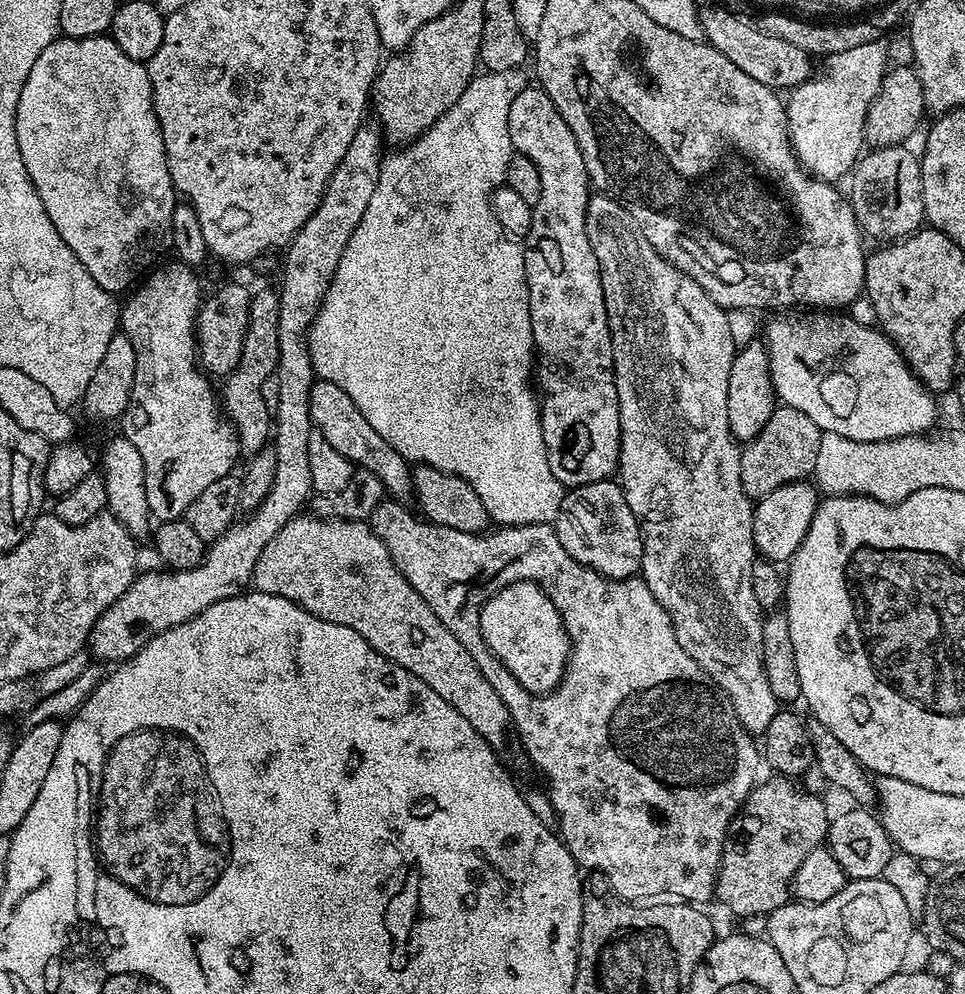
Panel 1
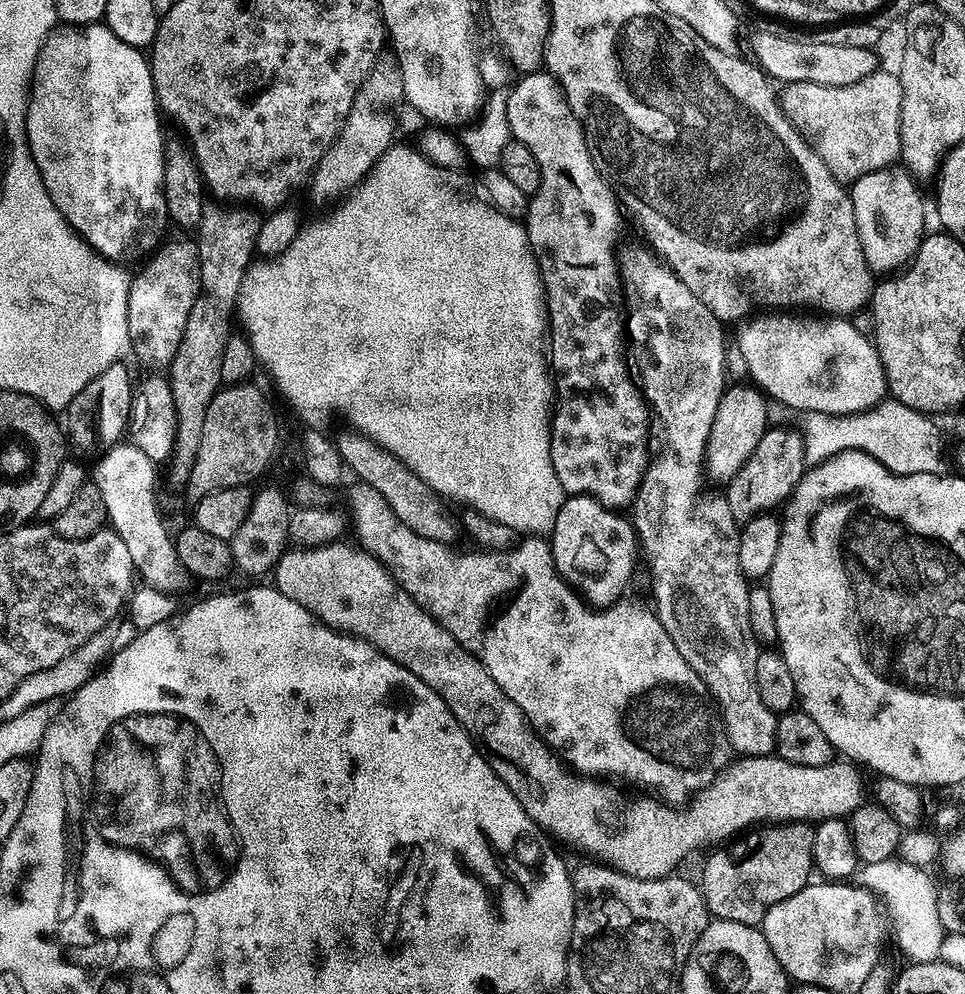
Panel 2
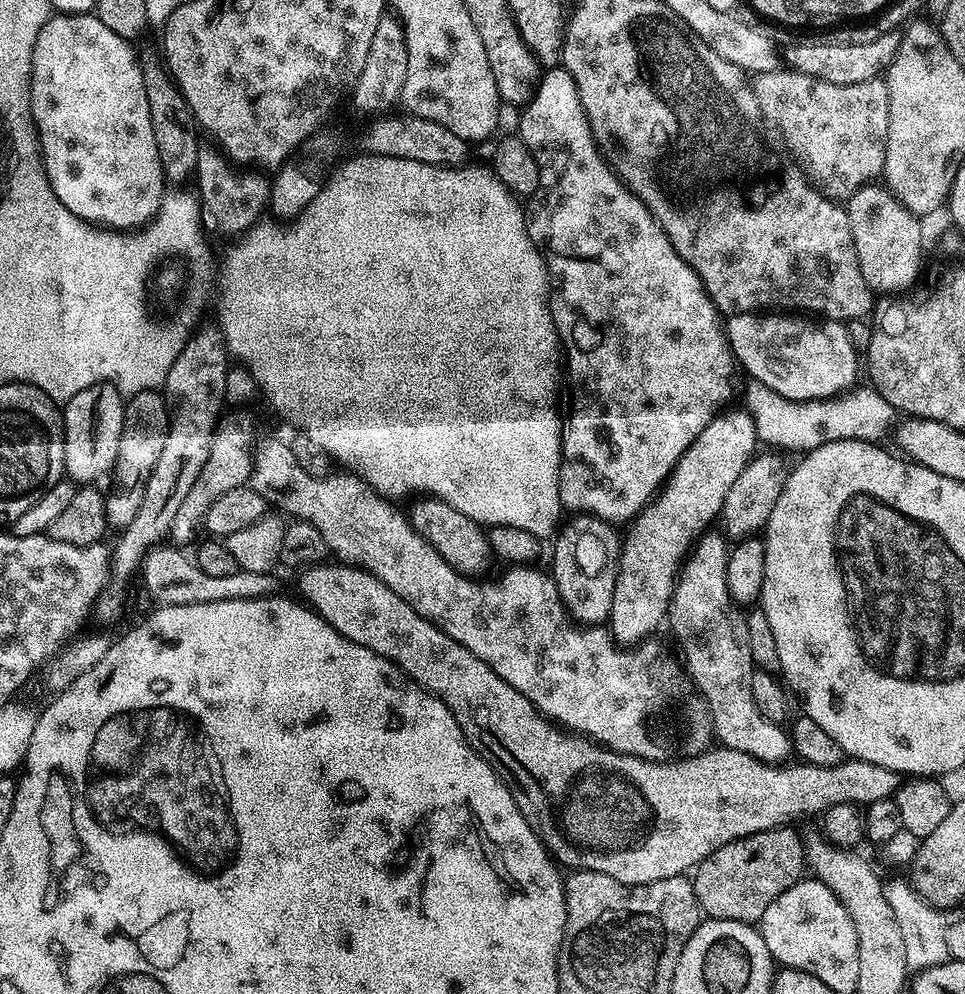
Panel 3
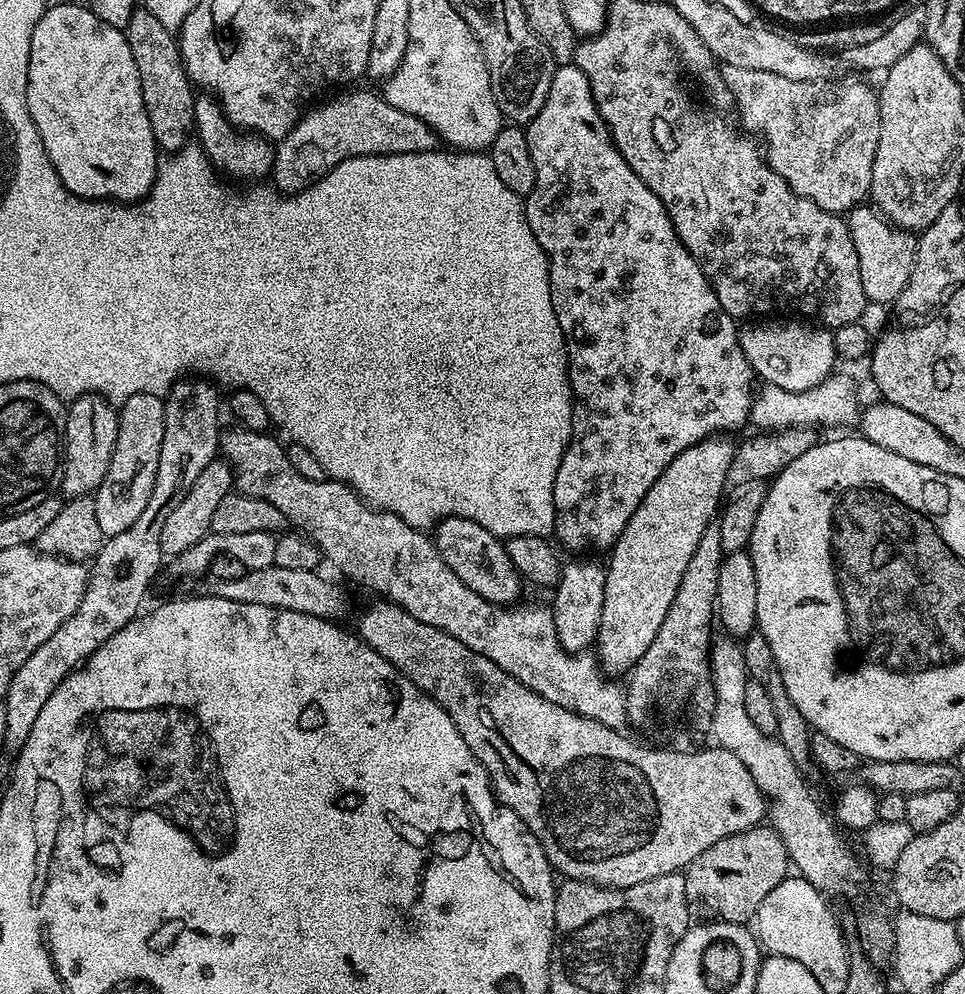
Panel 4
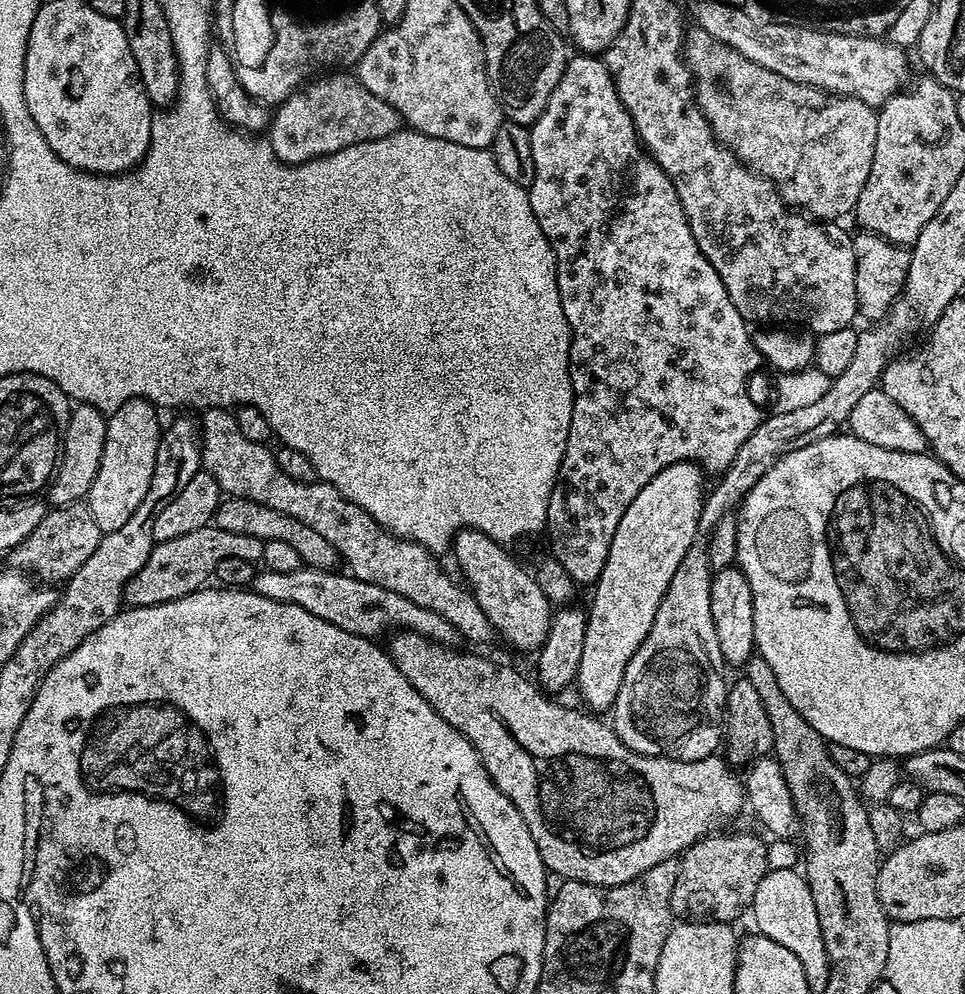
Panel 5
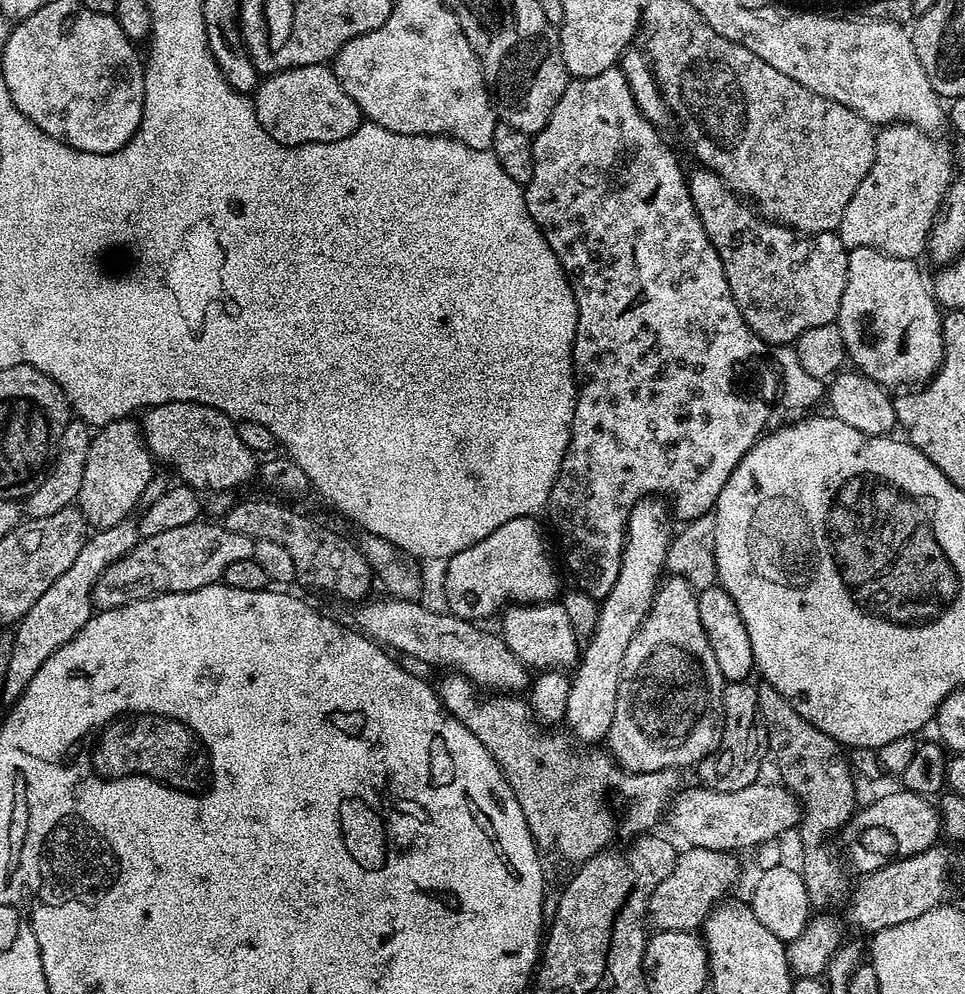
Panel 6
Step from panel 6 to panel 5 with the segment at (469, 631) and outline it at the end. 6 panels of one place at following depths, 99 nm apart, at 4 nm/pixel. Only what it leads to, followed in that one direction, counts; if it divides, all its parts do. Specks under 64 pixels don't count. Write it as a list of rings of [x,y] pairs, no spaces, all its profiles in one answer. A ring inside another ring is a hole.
[[[302,566],[290,574],[260,570],[257,571],[256,579],[252,581],[250,588],[262,598],[274,598],[278,602],[290,602],[294,606],[302,606],[302,610],[310,610],[310,614],[318,614],[318,618],[326,618],[326,622],[350,634],[380,638],[376,636],[382,635],[383,632],[403,630],[424,636],[435,644],[452,646],[457,643],[456,627],[446,622],[446,618],[410,602],[410,598],[402,598],[402,594],[394,594],[382,586],[362,582],[357,576],[341,572],[307,566]]]

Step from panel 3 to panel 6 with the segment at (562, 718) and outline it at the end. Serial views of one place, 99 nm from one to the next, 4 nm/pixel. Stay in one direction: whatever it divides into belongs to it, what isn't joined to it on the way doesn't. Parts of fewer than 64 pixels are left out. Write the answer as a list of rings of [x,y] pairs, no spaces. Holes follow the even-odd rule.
[[[172,400],[168,404],[157,404],[143,409],[144,417],[139,417],[140,431],[144,437],[144,444],[157,461],[169,464],[185,485],[193,489],[214,488],[216,492],[236,488],[247,482],[258,470],[257,457],[246,446],[242,446],[242,438],[238,438],[236,424],[231,416],[199,404],[197,400]]]

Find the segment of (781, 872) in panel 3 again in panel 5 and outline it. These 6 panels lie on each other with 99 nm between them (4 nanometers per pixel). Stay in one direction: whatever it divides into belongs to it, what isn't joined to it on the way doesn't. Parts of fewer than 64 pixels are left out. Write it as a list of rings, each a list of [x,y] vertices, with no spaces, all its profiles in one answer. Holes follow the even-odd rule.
[[[740,832],[737,836],[715,836],[709,834],[703,840],[696,841],[688,848],[684,849],[679,857],[680,869],[678,878],[674,882],[672,891],[672,911],[689,912],[692,918],[719,918],[724,922],[735,921],[735,916],[740,911],[747,909],[752,903],[754,894],[758,890],[758,884],[762,878],[770,871],[768,864],[768,848],[756,836],[751,836],[748,832]]]

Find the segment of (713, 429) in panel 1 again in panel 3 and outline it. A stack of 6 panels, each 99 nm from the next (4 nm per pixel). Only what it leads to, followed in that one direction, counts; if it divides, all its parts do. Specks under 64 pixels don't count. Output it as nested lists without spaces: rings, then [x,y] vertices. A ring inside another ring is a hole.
[[[705,531],[697,539],[683,561],[672,585],[666,624],[672,627],[672,636],[684,655],[687,675],[708,704],[715,739],[742,754],[780,758],[776,756],[789,755],[790,736],[777,721],[767,720],[754,702],[754,690],[750,688],[754,665],[746,615],[733,599],[727,580],[730,544],[719,531],[712,531]]]

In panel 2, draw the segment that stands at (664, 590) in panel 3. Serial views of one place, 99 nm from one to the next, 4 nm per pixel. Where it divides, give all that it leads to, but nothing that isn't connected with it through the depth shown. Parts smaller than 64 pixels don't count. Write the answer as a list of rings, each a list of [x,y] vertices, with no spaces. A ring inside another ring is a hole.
[[[751,382],[732,383],[725,387],[722,398],[718,402],[718,410],[714,414],[714,422],[708,439],[708,455],[706,457],[707,471],[711,475],[713,472],[722,479],[722,482],[731,480],[732,475],[746,462],[746,458],[750,458],[750,454],[754,454],[754,446],[758,446],[758,442],[762,442],[762,434],[767,432],[770,427],[770,421],[768,421],[769,397]]]

